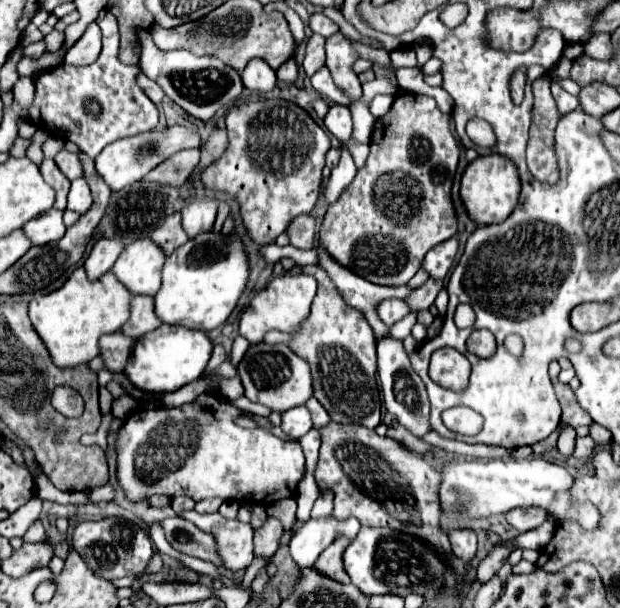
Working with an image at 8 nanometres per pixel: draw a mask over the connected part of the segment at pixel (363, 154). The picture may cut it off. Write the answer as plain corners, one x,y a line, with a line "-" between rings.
347,139
347,141
343,141
341,145
349,149
349,153
351,153
353,161
355,161
357,169
363,167
363,163
365,163
365,159
367,159
367,155
369,155
369,145
359,143
359,141
353,141
353,139

